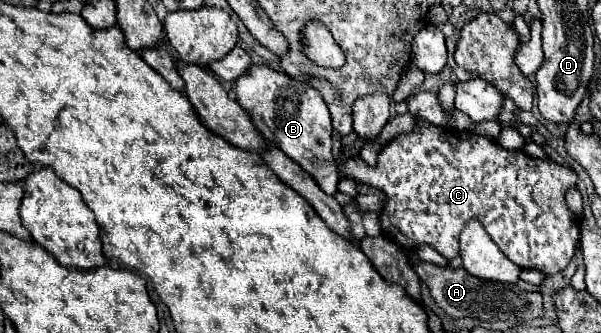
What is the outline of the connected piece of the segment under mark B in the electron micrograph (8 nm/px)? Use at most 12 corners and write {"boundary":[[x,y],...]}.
{"boundary":[[252,64],[236,100],[260,134],[336,194],[318,90]]}

